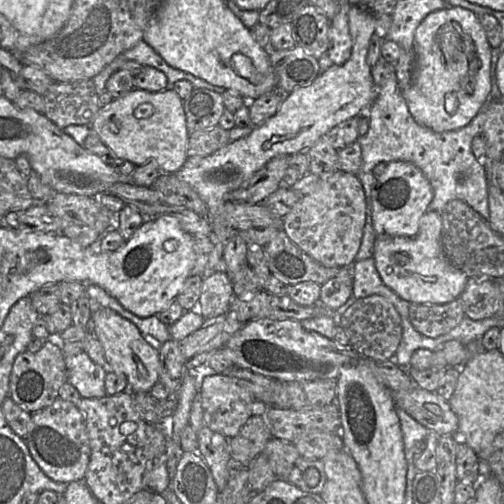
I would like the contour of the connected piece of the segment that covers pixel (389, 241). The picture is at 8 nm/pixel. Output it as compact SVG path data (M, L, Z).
M428 210L415 236L377 237L372 258L384 284L409 303L445 304L460 298L468 277L445 256L441 235L441 213Z

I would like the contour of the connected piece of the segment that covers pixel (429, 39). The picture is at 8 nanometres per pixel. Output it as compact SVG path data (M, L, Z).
M448 6L429 13L414 36L415 63L411 83L402 91L413 118L435 132L458 130L466 126L490 100L492 47L472 10Z

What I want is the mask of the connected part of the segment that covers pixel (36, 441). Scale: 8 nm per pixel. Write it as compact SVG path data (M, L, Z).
M57 397L50 406L31 414L30 430L24 440L32 458L53 481L84 479L91 449L83 413L72 402Z

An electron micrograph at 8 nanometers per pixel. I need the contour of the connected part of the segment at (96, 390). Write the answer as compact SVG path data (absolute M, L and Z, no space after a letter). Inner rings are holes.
M86 352L64 357L67 381L79 392L81 398L102 398L105 391L107 367L95 364Z

